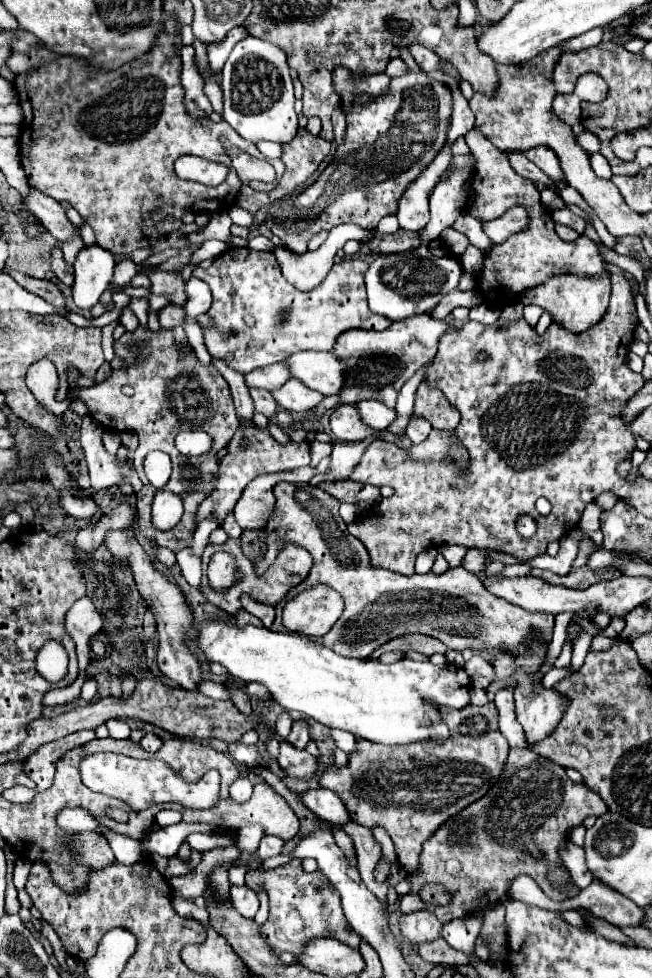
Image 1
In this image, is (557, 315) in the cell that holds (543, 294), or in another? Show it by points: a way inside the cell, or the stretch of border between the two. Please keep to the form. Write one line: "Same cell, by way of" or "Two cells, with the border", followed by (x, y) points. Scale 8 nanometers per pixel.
Same cell, by way of (551, 303)

